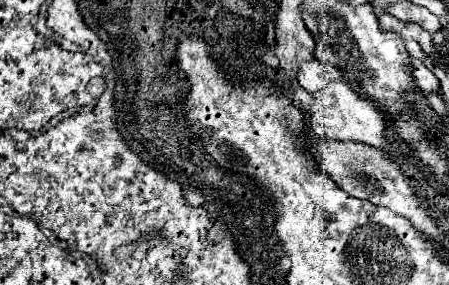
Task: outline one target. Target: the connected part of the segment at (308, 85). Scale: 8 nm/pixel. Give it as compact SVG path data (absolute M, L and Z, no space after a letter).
M312 58L312 60L306 60L306 62L302 62L298 66L298 76L296 78L298 78L298 84L308 94L316 94L326 86L326 82L330 82L334 78L342 80L344 76L336 66L326 64L322 60L318 60L318 58Z

